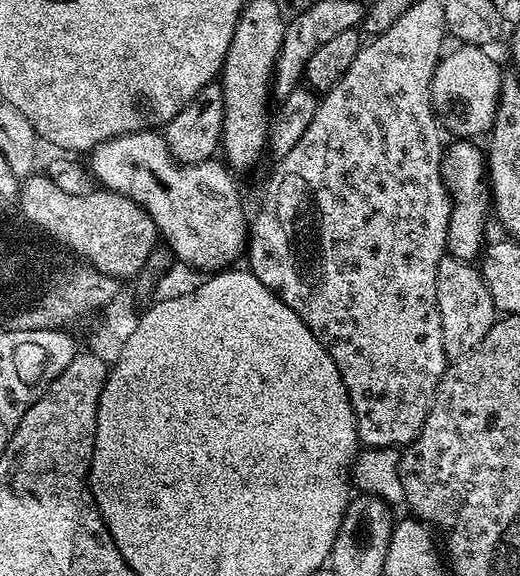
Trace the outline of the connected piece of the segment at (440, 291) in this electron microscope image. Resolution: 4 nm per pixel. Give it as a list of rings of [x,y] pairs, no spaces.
[[[448,253],[439,261],[435,277],[435,297],[439,305],[439,325],[443,329],[443,353],[446,360],[463,359],[493,328],[499,318],[491,289],[483,281],[480,270],[472,262]]]

